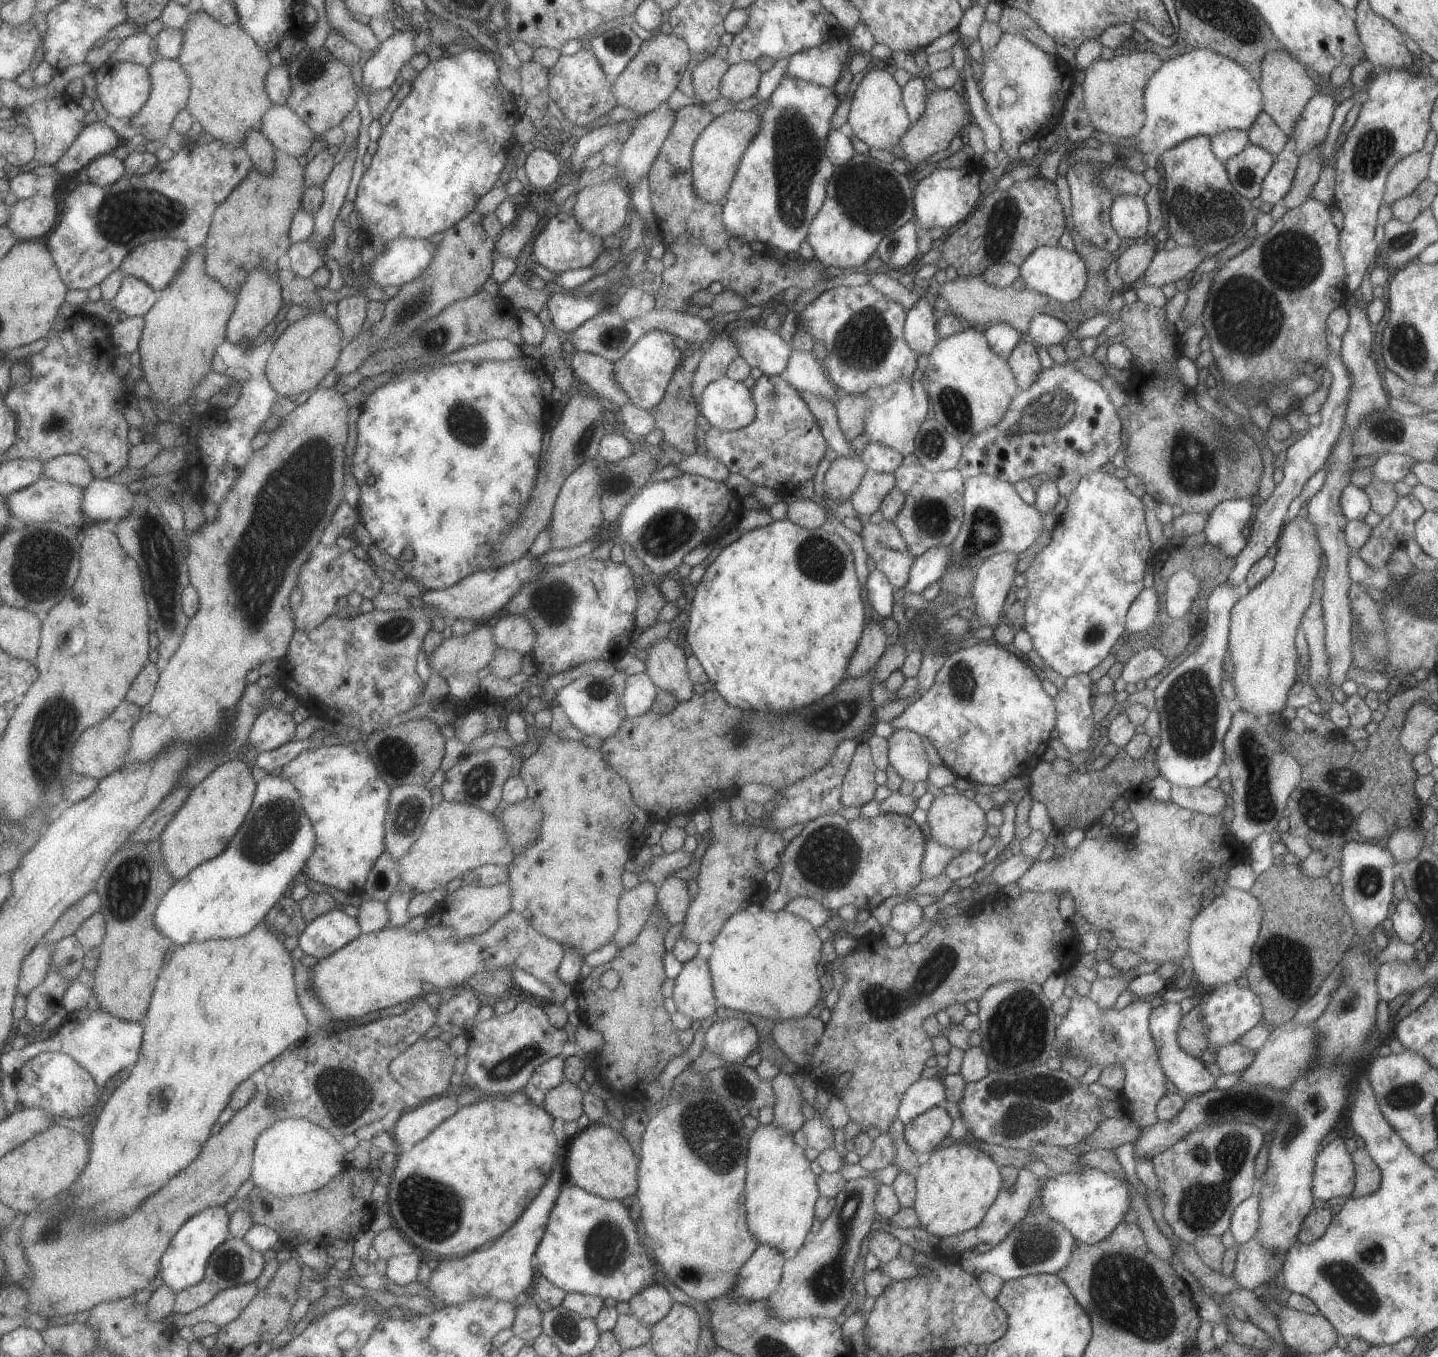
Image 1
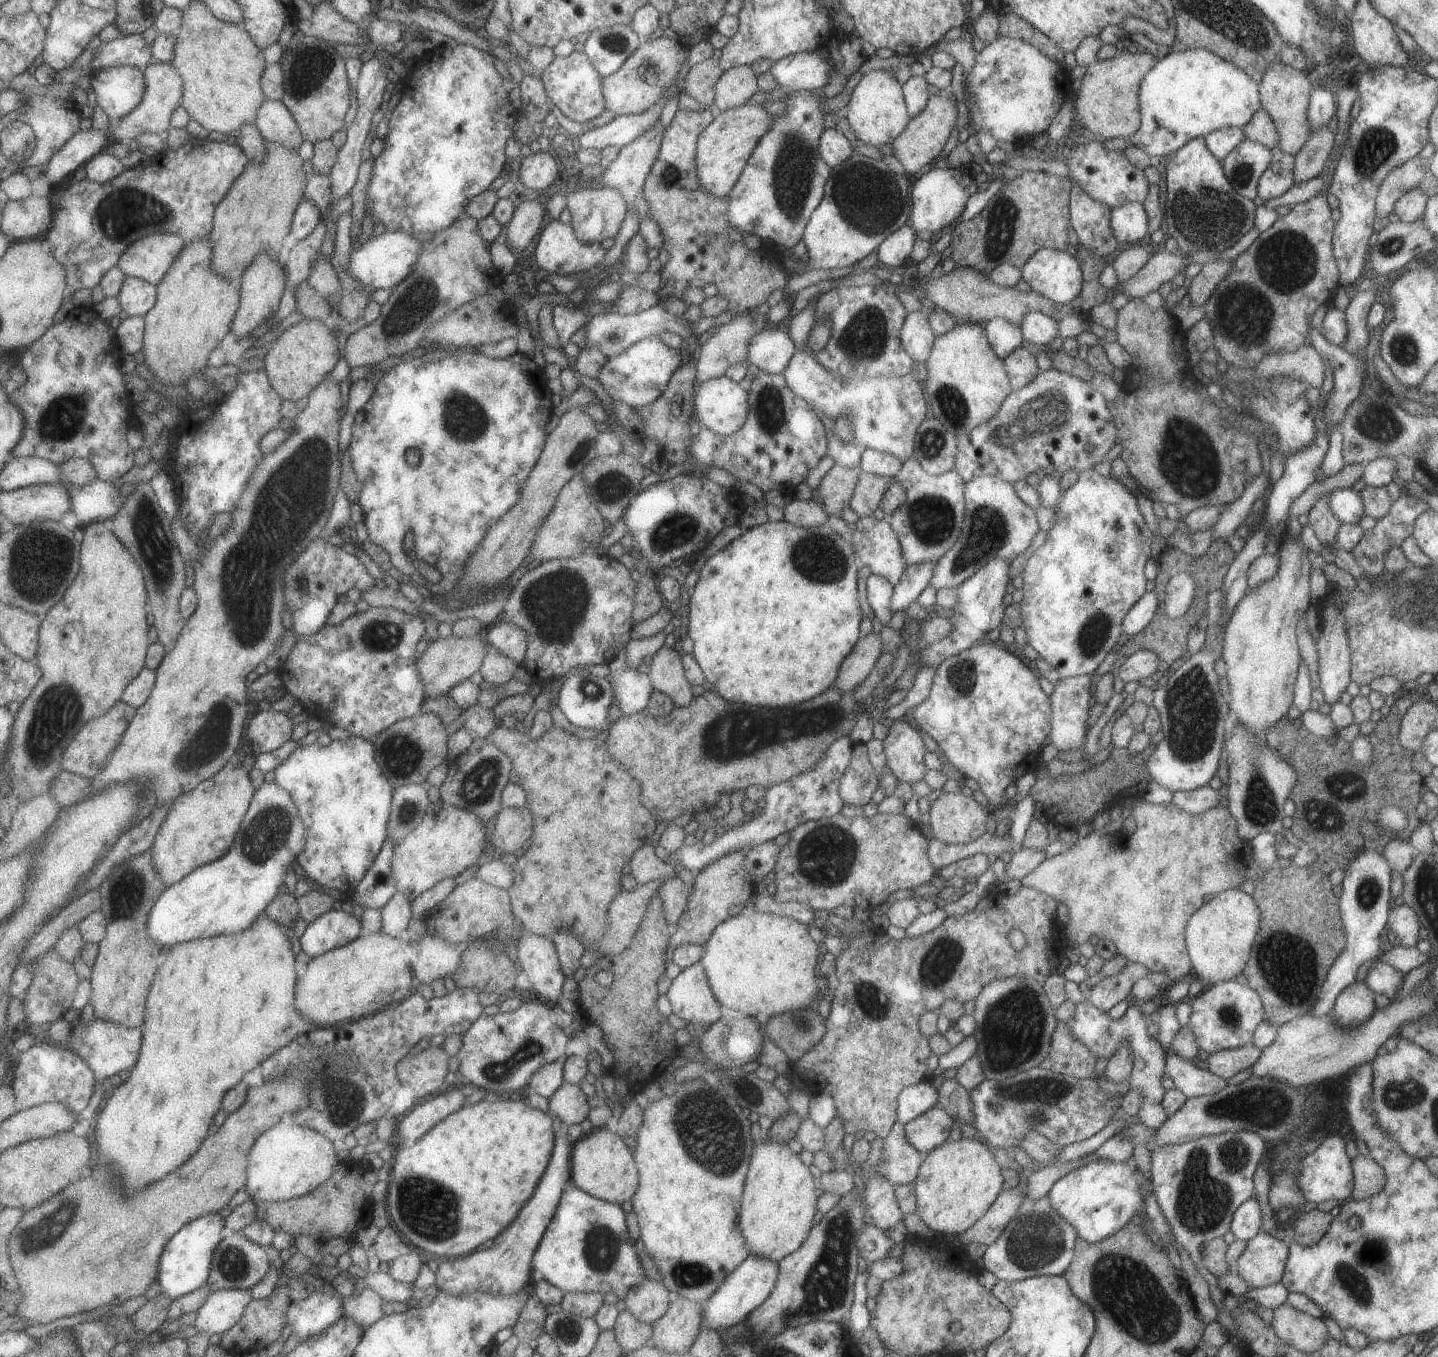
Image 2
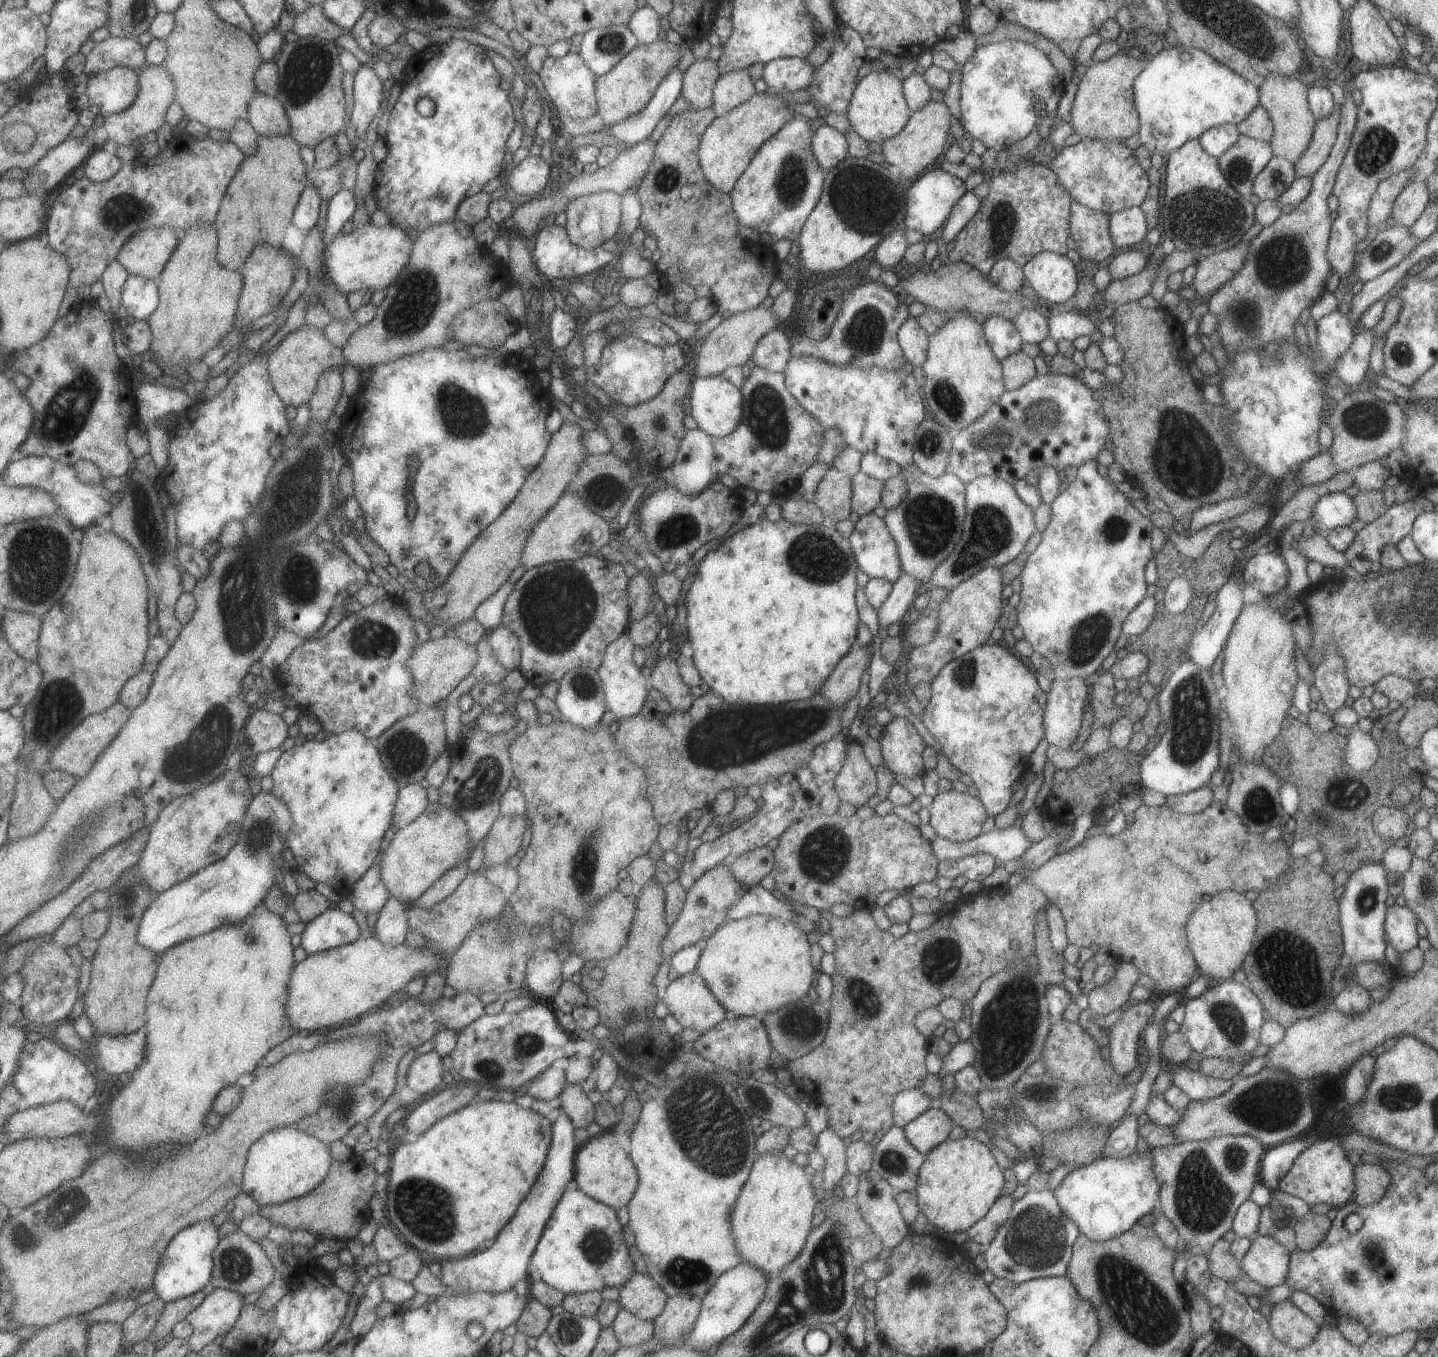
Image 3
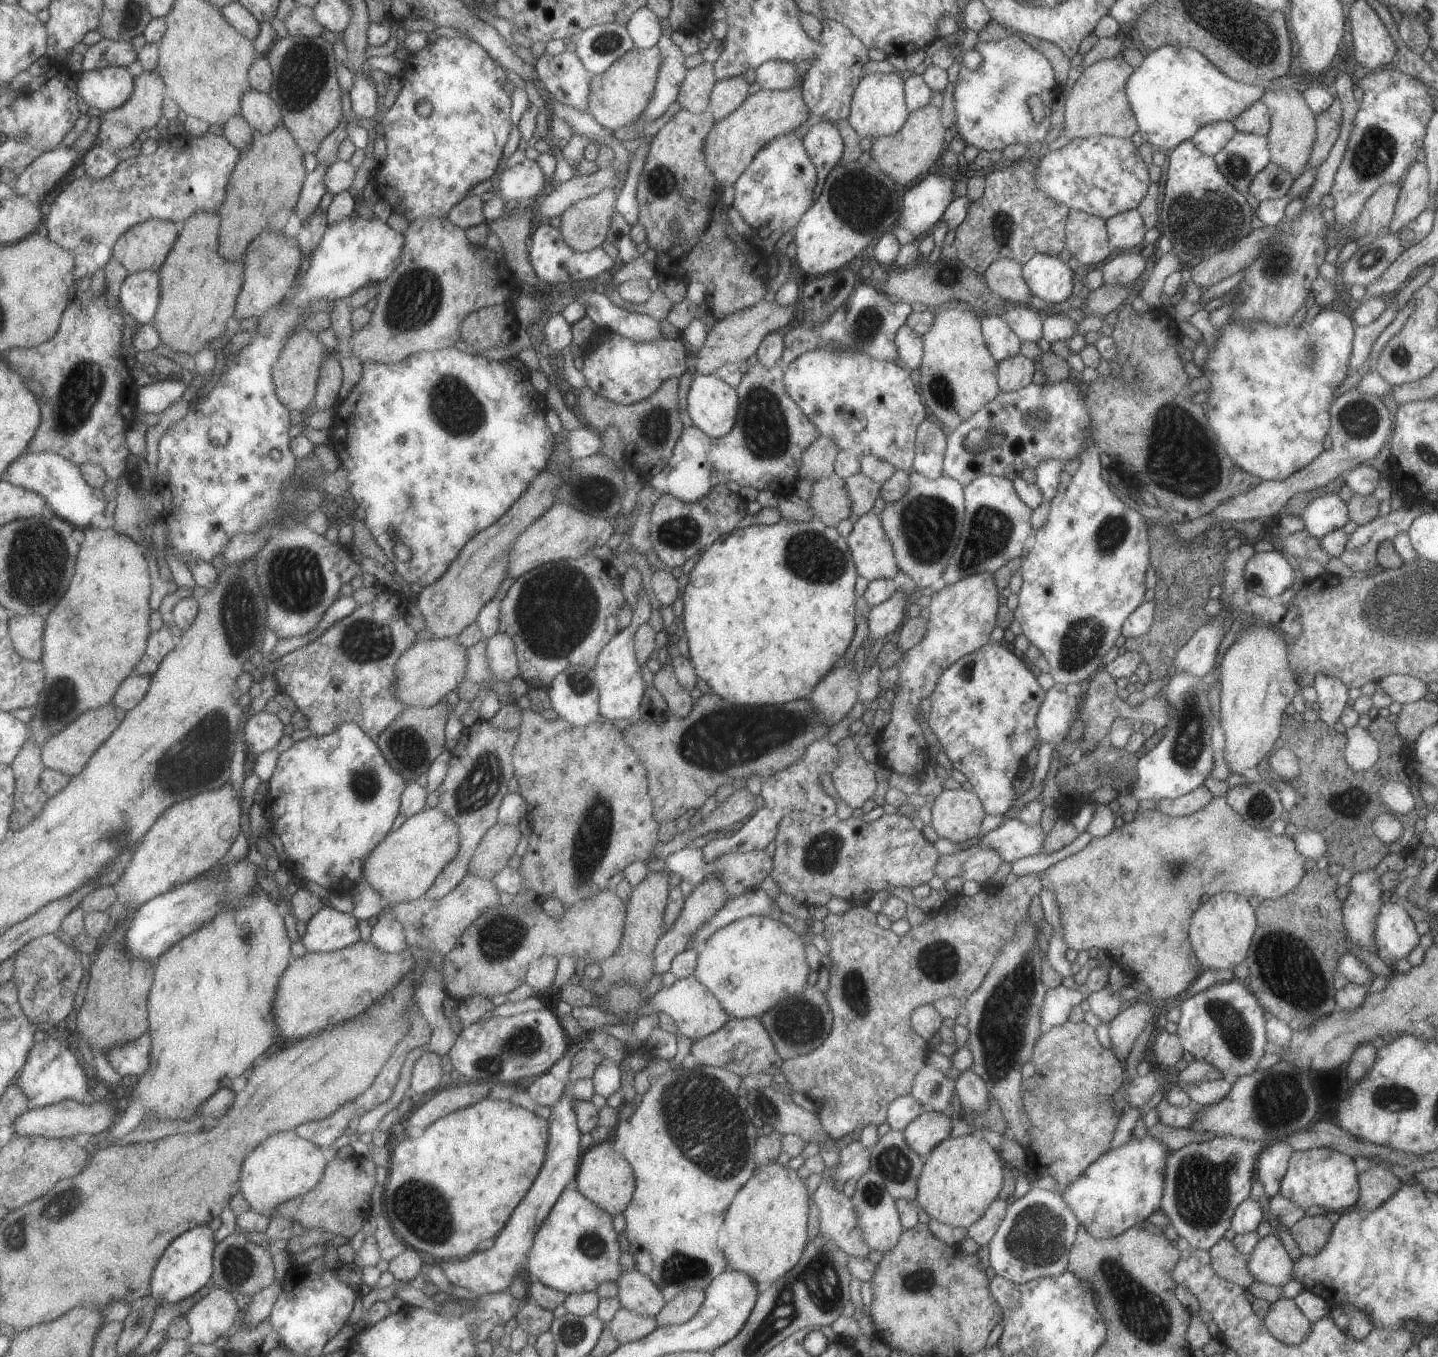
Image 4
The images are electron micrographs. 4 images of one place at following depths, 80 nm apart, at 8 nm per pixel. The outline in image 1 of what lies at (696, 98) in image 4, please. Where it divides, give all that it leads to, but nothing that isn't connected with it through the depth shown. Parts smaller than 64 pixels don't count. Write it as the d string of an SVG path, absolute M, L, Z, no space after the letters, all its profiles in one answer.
M713 56L697 62L691 74L695 98L699 98L703 103L718 100L720 98L720 80L728 66L729 64L725 59Z

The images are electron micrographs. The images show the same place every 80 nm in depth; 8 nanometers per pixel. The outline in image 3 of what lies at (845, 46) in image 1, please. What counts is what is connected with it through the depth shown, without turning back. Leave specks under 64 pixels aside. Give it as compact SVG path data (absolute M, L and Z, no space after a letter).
M778 58L763 65L760 78L767 88L776 88L779 92L806 92L814 80L814 70L804 58Z

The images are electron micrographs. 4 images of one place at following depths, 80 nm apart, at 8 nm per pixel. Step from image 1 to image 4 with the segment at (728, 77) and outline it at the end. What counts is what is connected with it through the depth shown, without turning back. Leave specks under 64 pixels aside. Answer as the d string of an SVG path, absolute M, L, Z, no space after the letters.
M744 75L719 79L711 87L706 110L716 121L731 114L747 96L749 84Z

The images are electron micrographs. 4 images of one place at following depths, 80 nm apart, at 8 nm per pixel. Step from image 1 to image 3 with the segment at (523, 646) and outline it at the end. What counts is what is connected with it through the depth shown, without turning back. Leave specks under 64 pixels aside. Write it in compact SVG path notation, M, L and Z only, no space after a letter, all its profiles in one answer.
M499 624L486 633L485 639L502 667L505 667L508 672L518 668L520 665L519 639L511 629Z

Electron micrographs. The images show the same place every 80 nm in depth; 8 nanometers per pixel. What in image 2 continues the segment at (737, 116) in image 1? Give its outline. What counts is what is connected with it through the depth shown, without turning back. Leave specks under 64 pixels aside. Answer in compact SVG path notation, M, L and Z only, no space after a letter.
M745 103L721 112L701 131L696 140L694 161L697 180L702 189L714 197L727 197L737 177L741 174L751 150L766 133L773 116L758 104Z

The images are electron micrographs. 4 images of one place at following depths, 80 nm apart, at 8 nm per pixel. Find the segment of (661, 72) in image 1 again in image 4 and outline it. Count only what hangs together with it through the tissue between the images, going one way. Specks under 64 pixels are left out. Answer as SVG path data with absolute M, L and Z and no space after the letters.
M655 44L648 49L633 48L615 59L601 74L591 75L588 94L588 112L611 132L631 124L647 106L654 91L660 67L660 52Z

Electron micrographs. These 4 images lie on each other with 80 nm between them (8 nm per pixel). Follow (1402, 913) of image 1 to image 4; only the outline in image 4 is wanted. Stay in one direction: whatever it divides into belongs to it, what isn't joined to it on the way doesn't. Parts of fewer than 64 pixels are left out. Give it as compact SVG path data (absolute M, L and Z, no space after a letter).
M1383 902L1374 926L1377 956L1394 968L1393 961L1406 957L1418 940L1415 923L1402 904Z

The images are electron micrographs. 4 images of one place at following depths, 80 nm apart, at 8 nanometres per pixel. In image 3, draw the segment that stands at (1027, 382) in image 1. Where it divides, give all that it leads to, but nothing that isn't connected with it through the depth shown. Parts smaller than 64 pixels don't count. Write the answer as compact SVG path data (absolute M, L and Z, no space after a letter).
M1021 350L1002 359L1000 365L1002 366L1002 381L1005 391L1018 389L1035 376L1033 359Z

